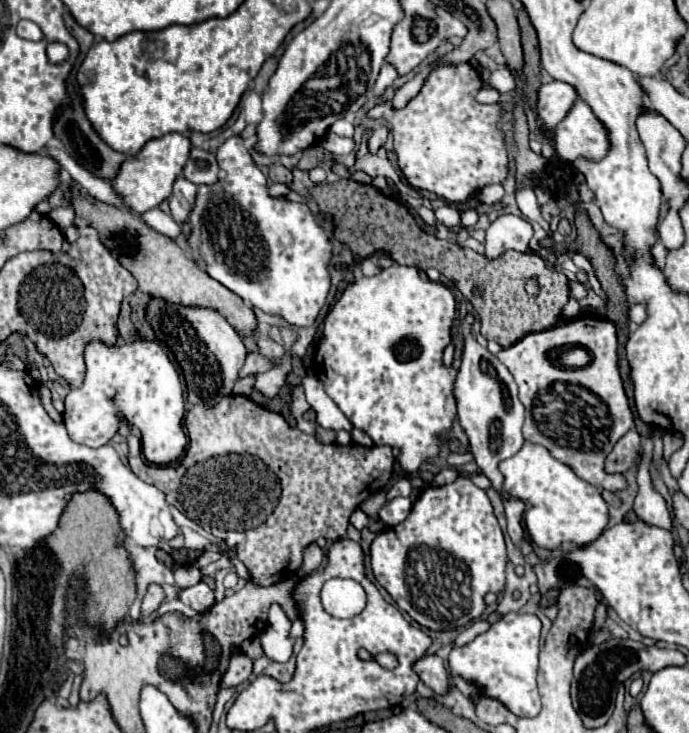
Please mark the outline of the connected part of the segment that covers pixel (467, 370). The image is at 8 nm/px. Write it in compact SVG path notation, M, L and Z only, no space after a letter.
M467 313L461 321L461 335L465 339L465 345L461 365L453 383L453 393L457 399L457 419L469 437L471 453L475 455L481 473L491 481L493 489L501 489L503 475L499 473L497 465L499 461L515 455L523 445L521 427L525 419L525 407L517 397L517 383L507 367L471 337L473 321L473 313Z

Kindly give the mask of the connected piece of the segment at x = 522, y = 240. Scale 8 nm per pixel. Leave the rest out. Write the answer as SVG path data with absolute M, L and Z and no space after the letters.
M499 215L487 229L485 257L497 259L507 249L527 251L531 237L533 237L533 227L527 219L519 215Z

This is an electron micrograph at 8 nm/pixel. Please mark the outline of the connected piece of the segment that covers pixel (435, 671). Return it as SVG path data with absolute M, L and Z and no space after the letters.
M425 655L415 663L415 671L421 677L421 681L431 687L437 695L445 695L449 691L449 673L445 671L445 663L441 657Z

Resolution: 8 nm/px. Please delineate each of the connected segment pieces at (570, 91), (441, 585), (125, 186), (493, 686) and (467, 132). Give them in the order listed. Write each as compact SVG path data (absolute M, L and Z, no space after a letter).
M553 81L539 87L535 119L541 133L541 155L545 159L551 159L555 155L555 143L551 137L547 137L547 131L553 131L557 127L557 123L573 107L575 99L577 99L577 93L569 83Z
M459 477L457 481L441 487L427 487L413 503L411 515L397 527L379 533L371 543L371 567L375 579L389 591L397 605L409 613L411 619L435 631L465 627L473 619L479 619L485 611L485 593L503 591L505 587L505 565L507 549L504 533L493 515L491 501L487 493L467 477Z
M167 133L159 139L151 139L133 157L133 161L127 159L121 165L117 177L111 183L117 189L117 193L123 195L125 203L133 211L145 213L149 209L155 209L163 199L169 199L169 195L173 193L173 183L181 175L183 165L189 157L189 151L191 151L191 141L189 141L189 137L185 137L181 133Z
M507 613L495 621L489 631L477 635L463 647L453 647L449 653L449 671L475 683L481 695L501 701L517 717L535 717L541 711L537 691L537 655L539 655L541 621L531 613Z
M469 63L443 65L429 75L421 93L415 99L411 99L405 109L393 109L391 103L383 103L383 105L375 105L369 111L369 117L389 121L389 125L393 129L395 153L399 157L399 167L401 167L403 175L407 177L409 185L413 185L417 189L431 191L449 203L463 203L471 195L475 195L475 191L479 191L481 187L505 181L507 151L505 151L503 135L497 129L501 107L497 103L495 105L479 105L475 101L475 91L479 91L481 85L483 83L481 83L479 73Z

